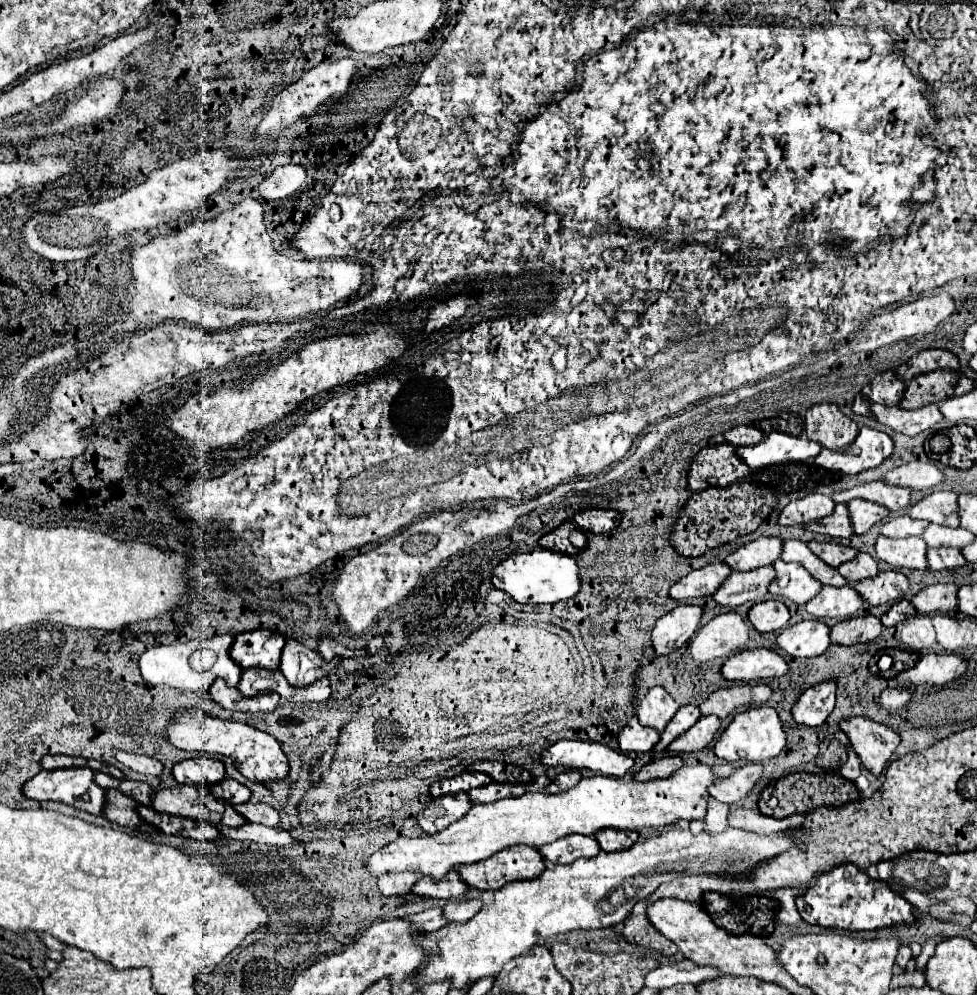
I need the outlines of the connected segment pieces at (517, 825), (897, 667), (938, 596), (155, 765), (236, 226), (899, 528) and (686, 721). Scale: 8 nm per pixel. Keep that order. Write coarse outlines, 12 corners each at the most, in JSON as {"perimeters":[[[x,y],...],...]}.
{"perimeters":[[[711,765],[639,783],[473,805],[431,837],[399,837],[373,877],[445,877],[511,845],[705,819]],[[893,649],[893,673],[913,667],[917,653]],[[929,585],[911,603],[919,615],[951,613],[957,585]],[[115,751],[115,759],[125,767],[159,777],[163,765],[145,755]],[[259,201],[131,247],[131,327],[339,307],[357,261],[299,261]],[[909,515],[883,523],[881,533],[893,539],[921,535],[927,521]],[[683,705],[661,733],[655,753],[665,751],[675,737],[701,717],[699,707]]]}

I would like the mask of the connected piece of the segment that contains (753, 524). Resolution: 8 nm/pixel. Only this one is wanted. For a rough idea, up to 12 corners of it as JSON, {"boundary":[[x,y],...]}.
{"boundary":[[763,485],[697,491],[671,545],[697,557],[753,533],[775,509]]}

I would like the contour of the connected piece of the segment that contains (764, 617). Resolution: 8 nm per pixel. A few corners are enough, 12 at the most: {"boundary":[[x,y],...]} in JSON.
{"boundary":[[781,601],[755,603],[749,621],[761,633],[789,623]]}

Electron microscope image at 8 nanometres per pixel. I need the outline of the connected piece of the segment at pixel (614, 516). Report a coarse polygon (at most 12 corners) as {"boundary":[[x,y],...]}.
{"boundary":[[587,509],[575,515],[583,531],[615,529],[621,513],[611,509]]}

